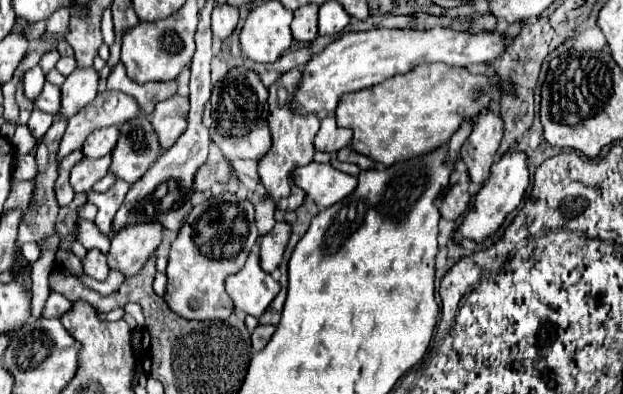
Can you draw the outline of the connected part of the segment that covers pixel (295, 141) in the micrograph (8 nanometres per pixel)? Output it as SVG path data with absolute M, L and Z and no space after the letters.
M294 67L286 73L282 73L280 79L274 85L268 87L268 91L270 91L268 125L270 125L270 133L272 133L272 147L258 161L258 177L260 177L260 183L266 187L266 195L274 201L276 209L280 209L280 211L294 211L304 201L304 191L294 185L292 171L296 167L302 167L302 165L312 161L312 155L314 155L312 141L314 141L314 137L320 129L320 119L318 117L314 117L314 115L300 117L300 115L294 115L290 111L290 99L292 99L290 95L294 93L298 81L300 81L300 69Z

